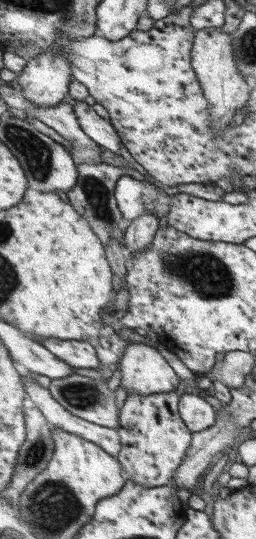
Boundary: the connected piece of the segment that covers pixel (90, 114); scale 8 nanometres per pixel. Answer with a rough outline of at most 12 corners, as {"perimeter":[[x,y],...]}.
{"perimeter":[[76,100],[84,130],[105,149],[122,152],[125,142],[111,119]]}

